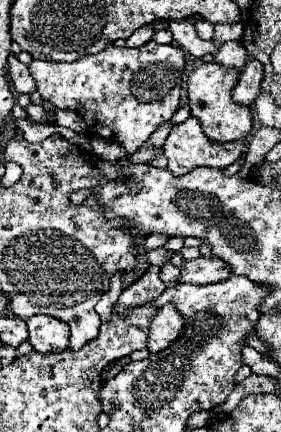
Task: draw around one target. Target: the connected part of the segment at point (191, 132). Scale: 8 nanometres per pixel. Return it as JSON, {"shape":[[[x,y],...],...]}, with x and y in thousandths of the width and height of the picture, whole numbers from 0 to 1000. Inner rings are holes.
{"shape":[[[669,273],[662,282],[612,296],[612,306],[605,306],[605,315],[591,319],[591,333],[584,333],[584,356],[598,366],[598,394],[619,407],[648,407],[648,403],[662,403],[662,398],[676,398],[683,389],[705,389],[705,384],[740,384],[740,389],[790,394],[790,389],[833,380],[868,356],[868,329],[861,324],[811,329],[811,333],[754,329],[719,306],[712,282],[698,273]]]}

